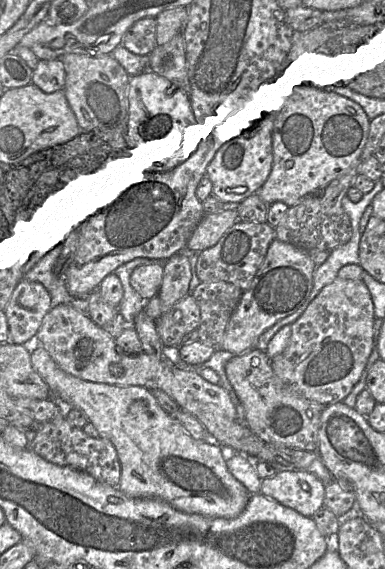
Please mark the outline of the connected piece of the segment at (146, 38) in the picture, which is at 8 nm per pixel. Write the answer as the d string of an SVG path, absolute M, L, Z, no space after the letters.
M156 18L140 19L128 29L122 45L134 54L149 57L157 46L156 33Z

